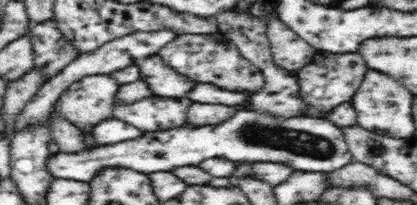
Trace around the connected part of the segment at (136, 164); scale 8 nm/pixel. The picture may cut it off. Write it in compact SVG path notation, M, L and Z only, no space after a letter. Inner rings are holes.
M237 111L235 117L217 127L179 127L159 133L144 132L137 139L111 145L97 146L79 153L59 152L51 155L48 168L53 178L91 182L105 168L127 167L147 175L155 171L171 171L175 167L199 165L209 157L227 157L231 161L277 161L287 163L295 172L322 172L329 174L354 162L339 127L327 119L305 117L271 117L269 113ZM329 125L329 129L325 127ZM317 149L317 151L315 151Z

